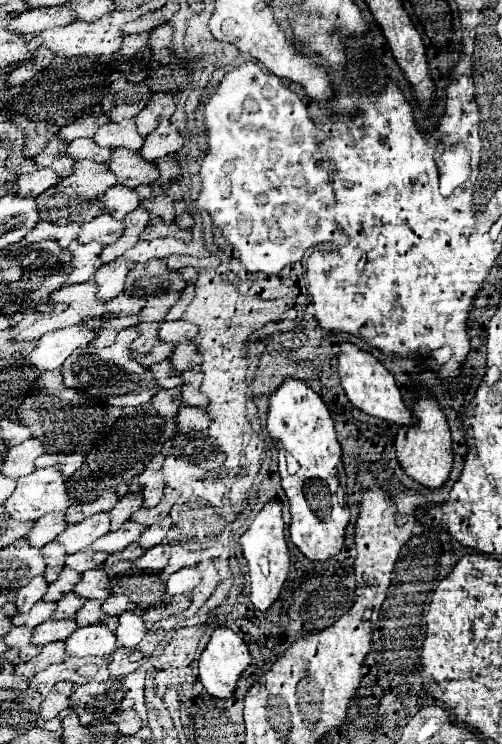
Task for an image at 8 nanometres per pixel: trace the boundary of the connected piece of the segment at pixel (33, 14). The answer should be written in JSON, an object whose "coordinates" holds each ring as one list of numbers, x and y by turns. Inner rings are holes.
{"coordinates":[[63,6,41,7,37,10,25,10,19,16,11,18,11,30,21,34,39,34,43,30,65,26,73,20,73,14]]}

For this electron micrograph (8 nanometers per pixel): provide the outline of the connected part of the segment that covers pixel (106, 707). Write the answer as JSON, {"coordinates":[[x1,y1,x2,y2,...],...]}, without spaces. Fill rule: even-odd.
{"coordinates":[[107,680,101,684,89,682,81,686,81,692,71,694,69,706,77,712,81,724,91,724,93,720,103,720,115,712,121,698,123,692,117,680]]}

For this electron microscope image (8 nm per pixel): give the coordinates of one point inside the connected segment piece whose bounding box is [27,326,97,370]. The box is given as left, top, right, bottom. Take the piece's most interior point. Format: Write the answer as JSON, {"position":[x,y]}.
{"position":[50,351]}

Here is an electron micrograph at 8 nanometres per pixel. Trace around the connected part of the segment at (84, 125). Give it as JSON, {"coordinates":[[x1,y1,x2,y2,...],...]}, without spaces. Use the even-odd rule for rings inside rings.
{"coordinates":[[103,114,99,116,81,116,77,118,75,122,63,126,59,132,57,132,57,138,59,140,75,140,75,138,91,138,91,134,95,134,95,130,99,126,103,126,107,122,107,118]]}

